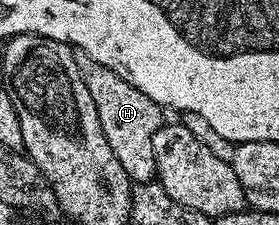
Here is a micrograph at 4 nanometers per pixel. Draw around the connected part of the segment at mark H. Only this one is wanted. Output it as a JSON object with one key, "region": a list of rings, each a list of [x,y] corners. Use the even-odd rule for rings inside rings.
{"region":[[[75,49],[75,58],[85,79],[85,87],[89,87],[89,95],[93,95],[93,104],[97,106],[97,119],[101,119],[101,131],[105,131],[105,139],[109,139],[113,155],[117,155],[121,167],[125,167],[132,182],[156,180],[153,137],[165,123],[164,110],[153,99],[149,99],[145,91],[137,91],[133,83],[121,79],[121,75],[109,71],[109,67],[85,55],[85,51]]]}

